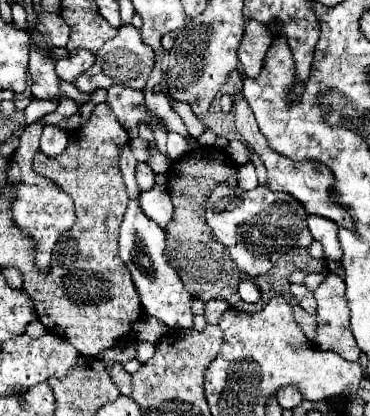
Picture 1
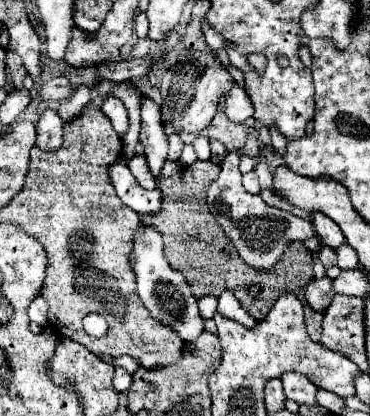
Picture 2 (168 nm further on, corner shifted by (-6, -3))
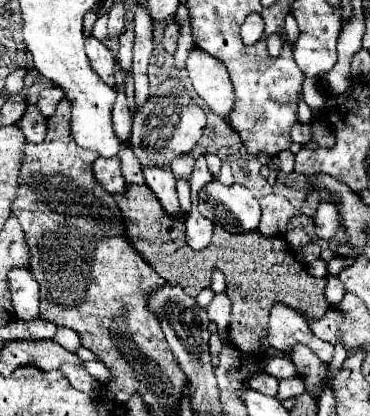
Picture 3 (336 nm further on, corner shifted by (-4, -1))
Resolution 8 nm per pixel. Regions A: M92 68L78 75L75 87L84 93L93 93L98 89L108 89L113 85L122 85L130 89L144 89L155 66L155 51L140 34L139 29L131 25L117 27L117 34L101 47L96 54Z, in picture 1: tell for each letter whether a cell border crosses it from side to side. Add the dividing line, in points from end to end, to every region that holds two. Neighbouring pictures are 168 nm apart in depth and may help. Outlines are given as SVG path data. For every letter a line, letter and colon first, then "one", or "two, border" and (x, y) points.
A: one

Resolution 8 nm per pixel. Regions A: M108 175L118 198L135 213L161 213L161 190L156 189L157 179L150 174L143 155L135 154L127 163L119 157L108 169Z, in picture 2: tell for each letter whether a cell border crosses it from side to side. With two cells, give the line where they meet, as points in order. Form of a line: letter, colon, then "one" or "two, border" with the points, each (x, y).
A: two, border (127, 163), (127, 167), (139, 185), (146, 189), (155, 189)

